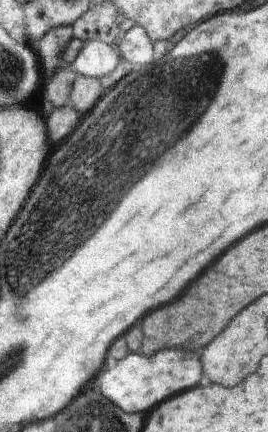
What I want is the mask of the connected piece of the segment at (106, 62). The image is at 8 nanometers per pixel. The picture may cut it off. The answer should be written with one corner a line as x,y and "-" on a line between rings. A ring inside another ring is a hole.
88,38
71,65
78,75
101,79
108,76
121,59
115,45
109,45
96,38

